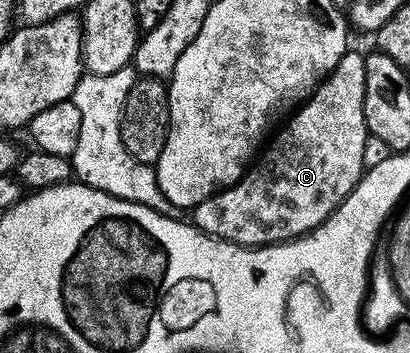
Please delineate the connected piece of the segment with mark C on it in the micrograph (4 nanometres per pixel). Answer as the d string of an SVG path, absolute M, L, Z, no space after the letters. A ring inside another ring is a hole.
M349 50L327 75L327 79L298 105L294 113L296 116L272 138L271 145L269 140L243 177L193 209L195 227L206 236L214 236L216 240L228 240L230 244L242 244L245 248L264 248L266 244L284 244L286 240L306 236L316 226L324 224L358 186L365 171L363 155L369 152L369 133L364 106L365 56L362 51Z

